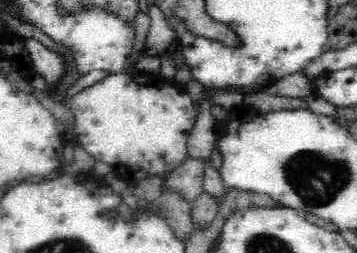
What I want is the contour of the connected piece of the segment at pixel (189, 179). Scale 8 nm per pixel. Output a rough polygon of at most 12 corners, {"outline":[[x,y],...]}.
{"outline":[[188,157],[166,175],[163,192],[191,204],[202,189],[204,159]]}

